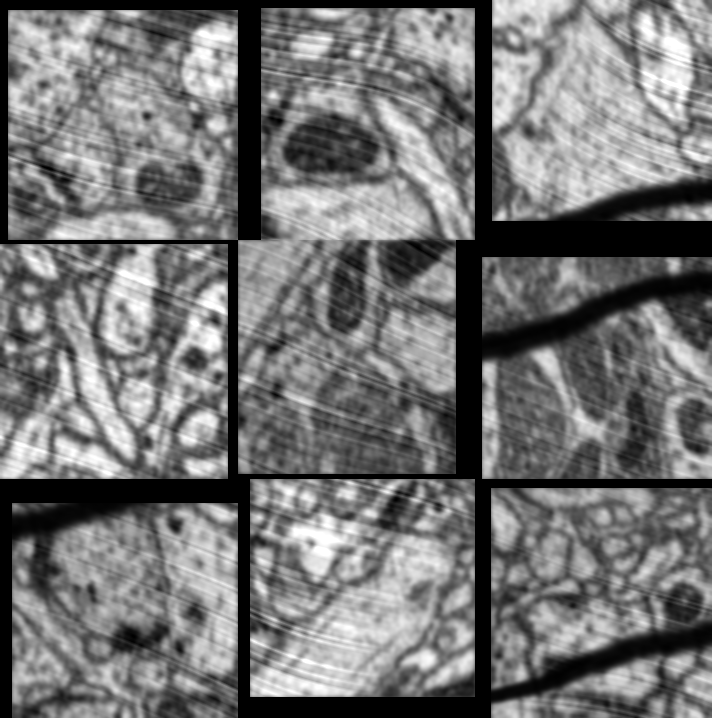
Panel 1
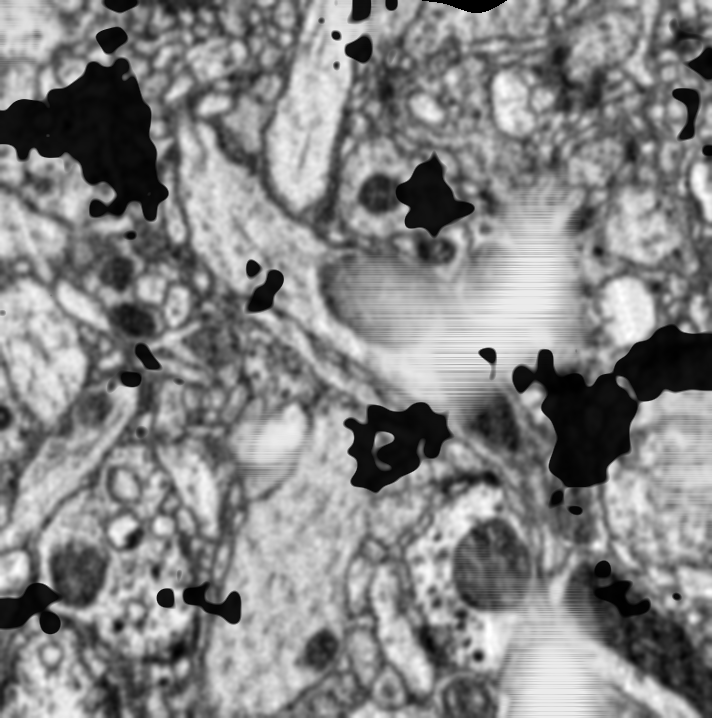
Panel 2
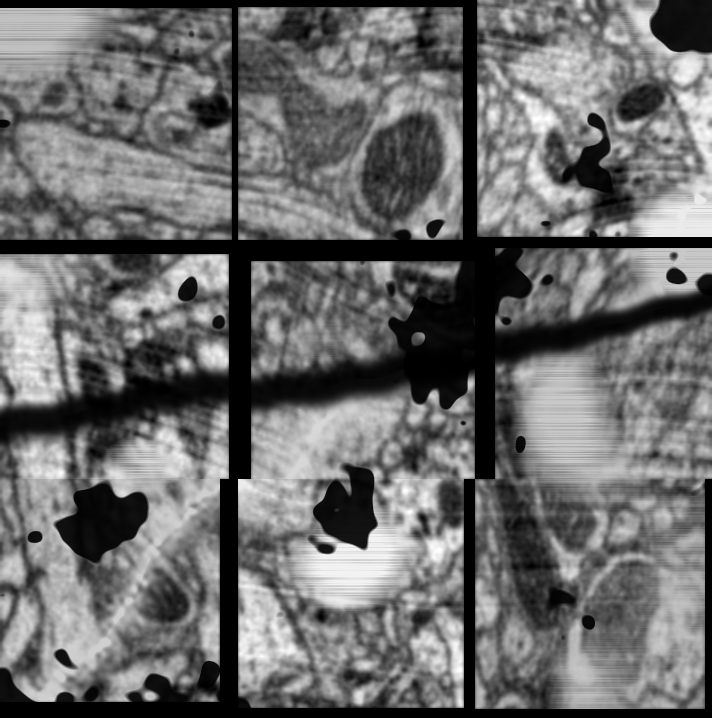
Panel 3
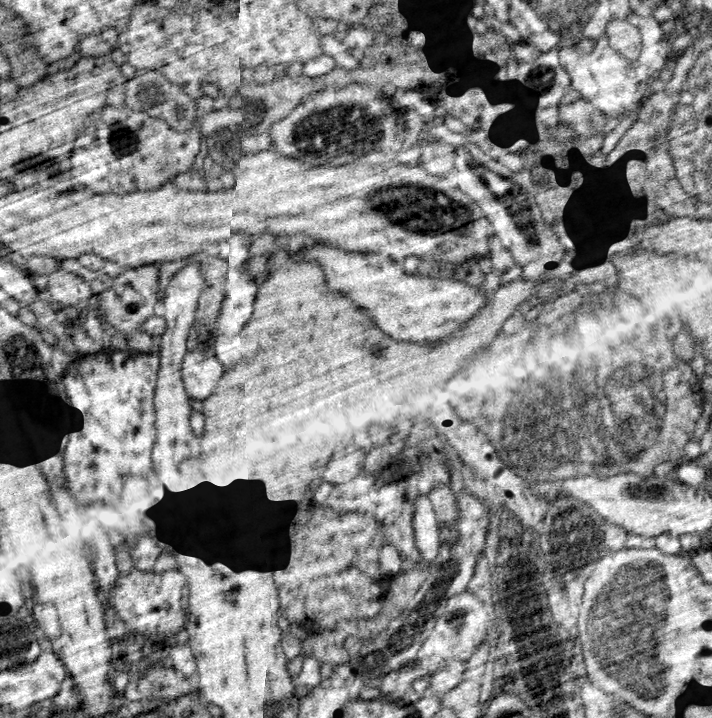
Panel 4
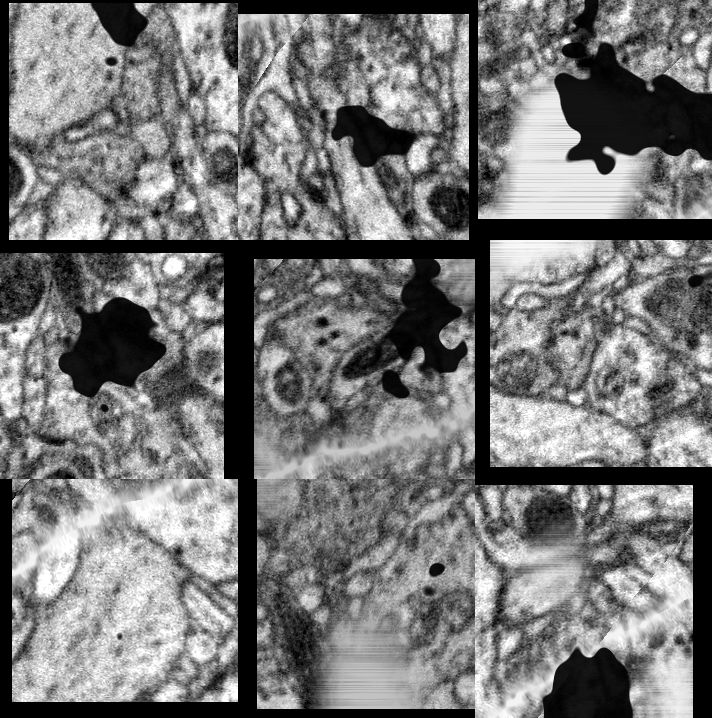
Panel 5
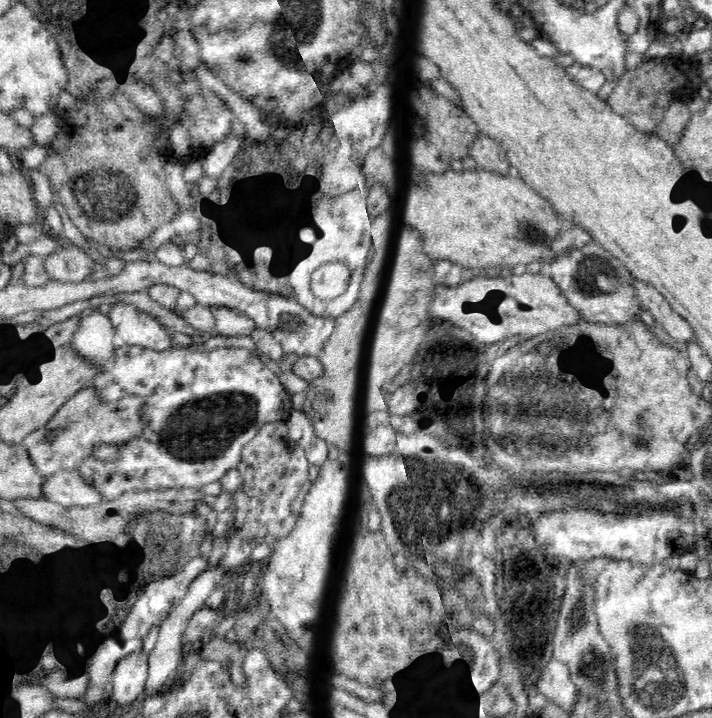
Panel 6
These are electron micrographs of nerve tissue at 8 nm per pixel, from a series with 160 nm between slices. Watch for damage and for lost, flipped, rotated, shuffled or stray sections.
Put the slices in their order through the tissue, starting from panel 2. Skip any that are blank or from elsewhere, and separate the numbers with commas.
2, 5, 3, 4, 1, 6

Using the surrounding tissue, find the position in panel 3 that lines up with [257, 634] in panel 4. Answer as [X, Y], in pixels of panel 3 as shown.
[266, 568]

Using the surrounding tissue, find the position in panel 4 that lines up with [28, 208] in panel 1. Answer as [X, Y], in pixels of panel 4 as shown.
[182, 196]

